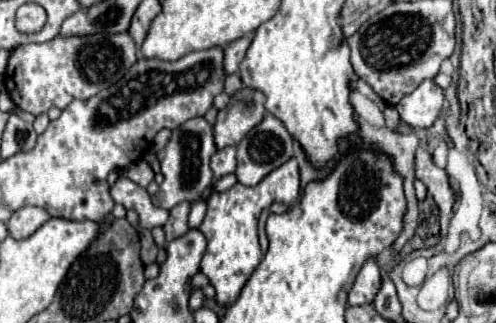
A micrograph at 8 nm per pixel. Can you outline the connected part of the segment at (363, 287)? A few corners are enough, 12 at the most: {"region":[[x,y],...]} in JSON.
{"region":[[368,259],[348,293],[350,305],[368,305],[380,289],[380,269]]}

